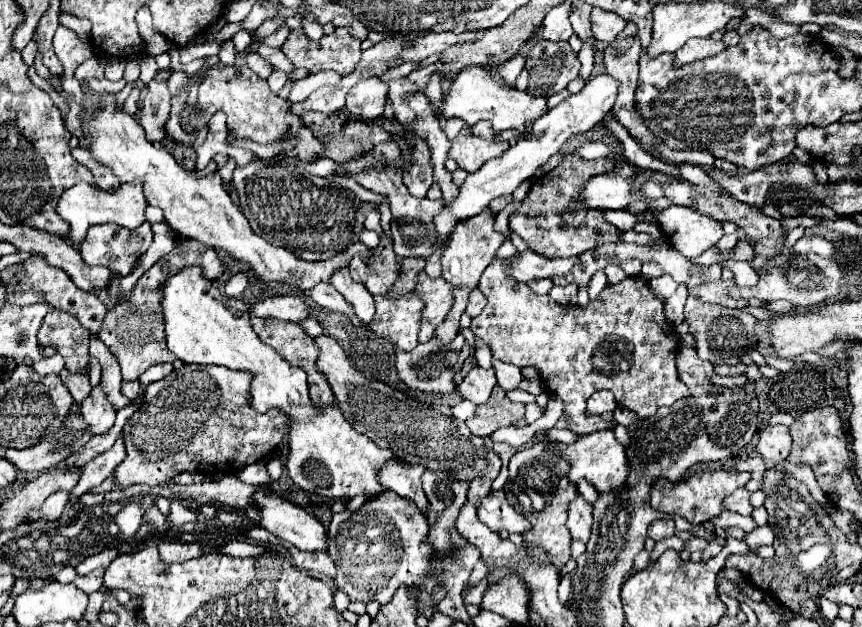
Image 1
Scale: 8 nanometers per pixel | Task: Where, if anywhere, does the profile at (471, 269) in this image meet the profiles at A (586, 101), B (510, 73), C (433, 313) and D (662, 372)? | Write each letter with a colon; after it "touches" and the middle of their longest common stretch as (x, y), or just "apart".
A: touches (466, 220)
B: apart
C: touches (451, 306)
D: touches (483, 271)

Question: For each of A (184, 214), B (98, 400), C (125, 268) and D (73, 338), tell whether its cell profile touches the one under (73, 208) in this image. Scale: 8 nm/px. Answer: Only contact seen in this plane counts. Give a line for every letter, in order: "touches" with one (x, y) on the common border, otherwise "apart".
A: touches (142, 188)
B: apart
C: touches (106, 223)
D: apart

